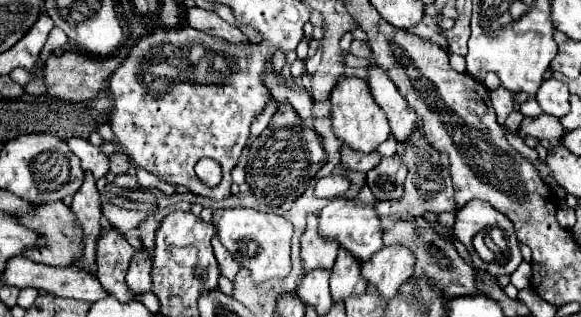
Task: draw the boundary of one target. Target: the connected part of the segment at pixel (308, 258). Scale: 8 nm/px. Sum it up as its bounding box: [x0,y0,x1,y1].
[301,217,339,271]

